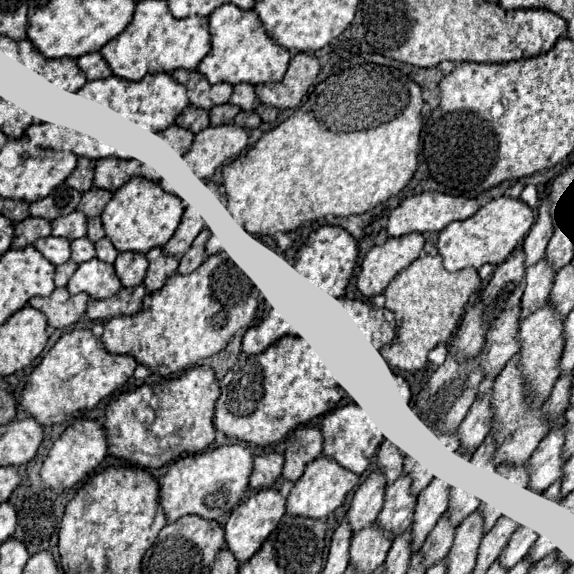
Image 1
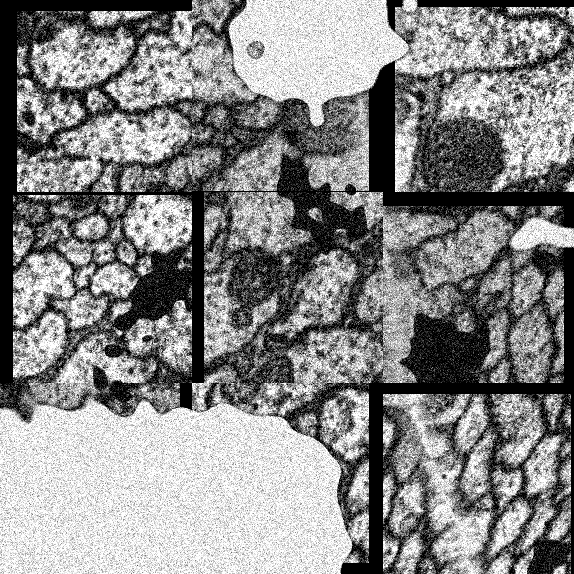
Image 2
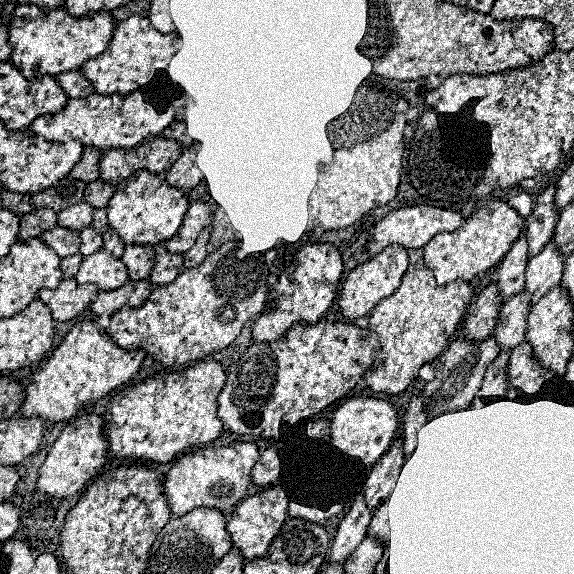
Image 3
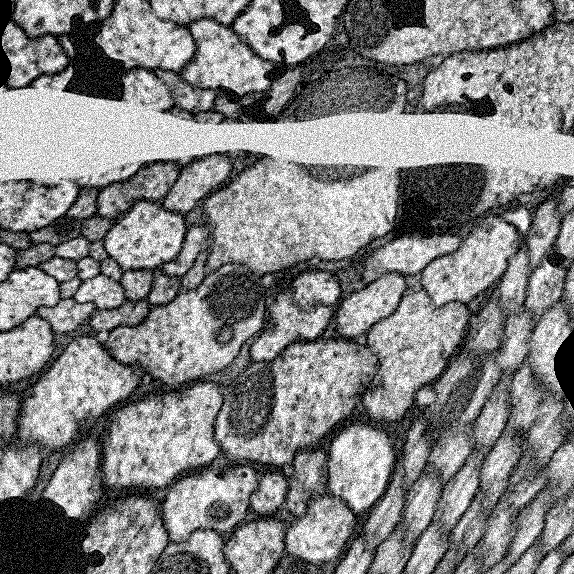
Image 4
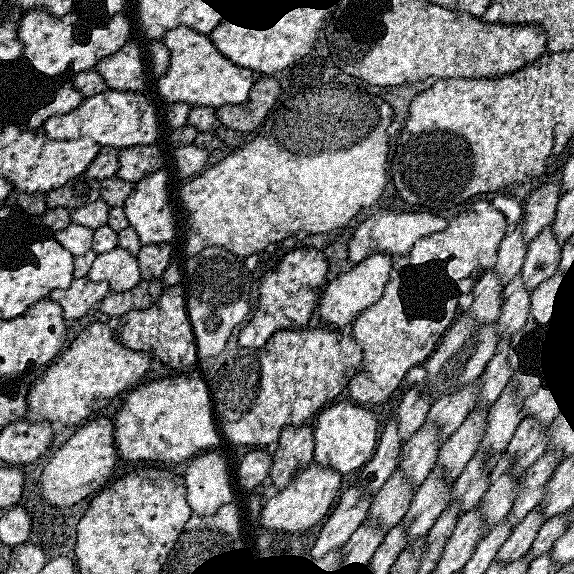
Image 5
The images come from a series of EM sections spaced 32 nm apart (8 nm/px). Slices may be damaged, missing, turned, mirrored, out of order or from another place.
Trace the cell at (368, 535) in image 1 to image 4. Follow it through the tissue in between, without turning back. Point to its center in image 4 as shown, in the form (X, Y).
(392, 556)

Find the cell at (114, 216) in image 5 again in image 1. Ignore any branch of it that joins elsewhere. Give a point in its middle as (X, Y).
(96, 232)

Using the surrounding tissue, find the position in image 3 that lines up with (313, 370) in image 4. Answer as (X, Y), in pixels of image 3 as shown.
(314, 354)

